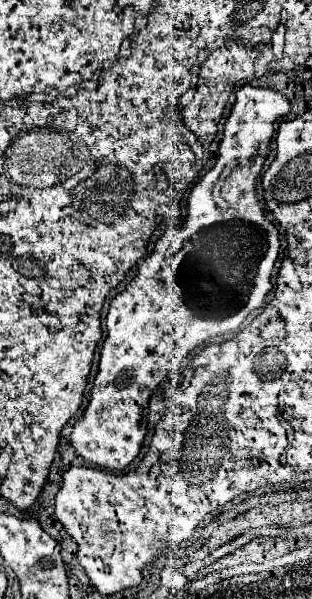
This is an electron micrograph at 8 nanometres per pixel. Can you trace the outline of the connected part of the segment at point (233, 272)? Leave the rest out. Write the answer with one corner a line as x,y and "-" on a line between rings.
245,84
237,90
237,100
231,108
231,114
223,126
223,140
219,144
219,158
217,158
217,164
213,166
211,172
207,172
191,190
189,198
187,198
187,218
181,226
173,228
173,230
167,230
155,244
155,250
151,252
151,256
147,256
141,264
139,264
139,272
137,276
131,280
131,284
111,300
111,308
109,308
109,314
107,314
107,338
103,342
103,350
101,350
101,358
99,358
99,372
95,376
95,386
93,386
93,392
91,392
91,400
89,400
89,406
85,410
85,414
77,420
75,428
73,428
73,434
71,434
71,444
73,448
87,460
91,462
93,466
99,466
99,468
109,468
109,470
125,470
139,454
141,446
143,446
143,440
145,440
145,434
147,430
147,421
143,418
147,414
147,404
149,404
149,398
153,394
153,390
159,386
159,382
169,374
169,372
177,372
181,360
199,344
203,342
209,342
209,338
215,338
215,336
221,336
225,332
235,332
243,322
245,318
259,310
265,302
265,296
269,294
271,286
269,286
269,278
271,278
271,272
273,272
273,266
275,266
275,260
277,260
277,254
279,254
279,234
275,230
275,226
265,218
259,202
257,202
257,194
255,194
255,178
259,176
261,172
261,166
263,166
263,158
255,158
257,152
259,152
259,146
267,146
273,138
273,124
275,120
279,120
281,116
289,114
291,112
291,102
287,100
287,96
279,90
273,90
273,88
259,88
259,86
251,86
251,84

